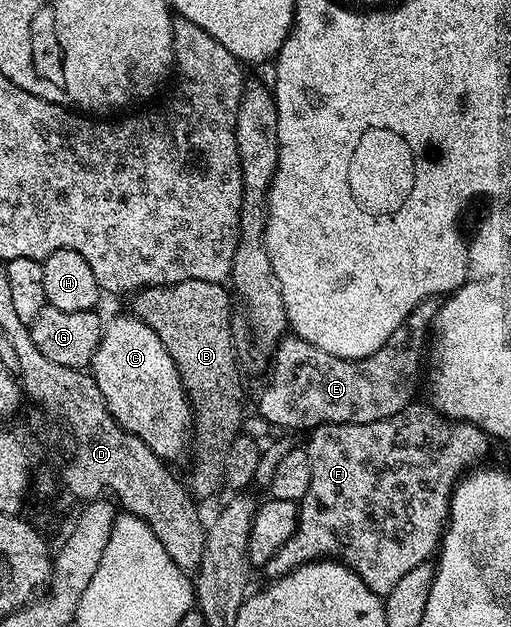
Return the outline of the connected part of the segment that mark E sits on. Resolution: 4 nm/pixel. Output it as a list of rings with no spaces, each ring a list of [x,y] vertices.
[[[427,297],[374,355],[357,361],[330,355],[295,335],[281,337],[270,362],[268,382],[261,387],[256,401],[261,415],[270,424],[281,425],[284,431],[311,431],[317,425],[338,423],[374,423],[398,415],[417,400],[416,388],[422,385],[432,320],[440,306],[436,297]]]

